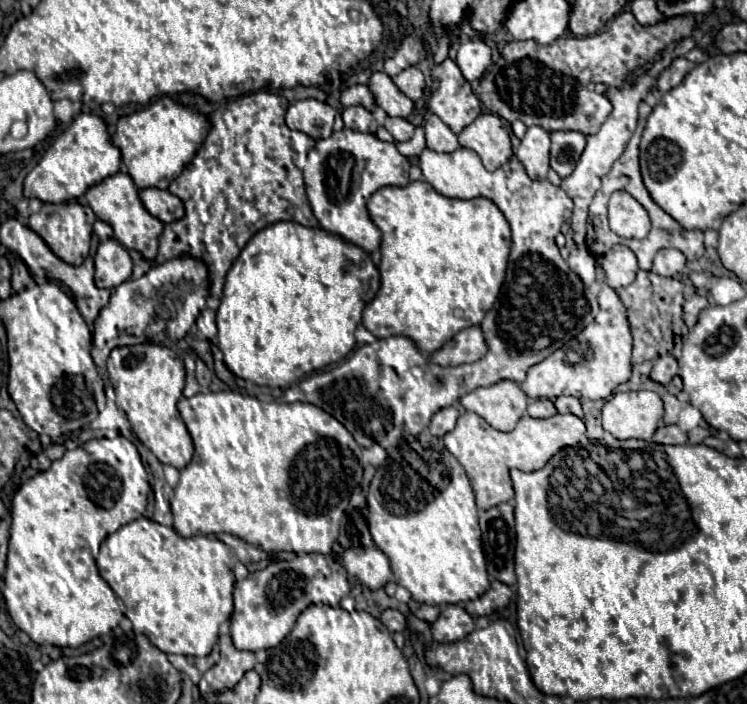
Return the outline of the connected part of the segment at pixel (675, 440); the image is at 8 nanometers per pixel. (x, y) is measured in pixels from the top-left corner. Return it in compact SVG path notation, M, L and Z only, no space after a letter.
M661 423L661 427L653 435L653 441L663 443L663 445L683 445L687 443L687 433L681 431L677 425Z

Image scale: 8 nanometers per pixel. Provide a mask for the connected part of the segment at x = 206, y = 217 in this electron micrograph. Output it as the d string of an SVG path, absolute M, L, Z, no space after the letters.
M267 91L243 95L217 107L209 115L209 133L205 141L181 171L181 175L169 185L169 191L183 199L185 205L185 217L181 223L187 229L187 255L193 255L209 265L211 297L221 295L231 263L239 257L239 251L245 247L251 235L255 235L255 231L261 231L263 227L277 221L295 221L303 223L305 227L317 225L303 181L307 153L315 147L315 141L301 131L291 131L285 125L287 107L289 101L285 97Z

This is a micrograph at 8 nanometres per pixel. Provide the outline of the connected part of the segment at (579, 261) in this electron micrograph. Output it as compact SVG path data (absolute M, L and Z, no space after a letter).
M577 245L569 253L567 263L583 279L583 283L587 283L587 287L593 283L593 279L595 279L595 255L585 245Z

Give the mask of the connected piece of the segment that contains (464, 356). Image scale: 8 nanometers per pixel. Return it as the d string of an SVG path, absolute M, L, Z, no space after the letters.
M467 327L459 331L443 349L435 351L431 355L431 361L441 367L463 365L463 363L475 363L485 353L487 353L487 343L481 327Z

